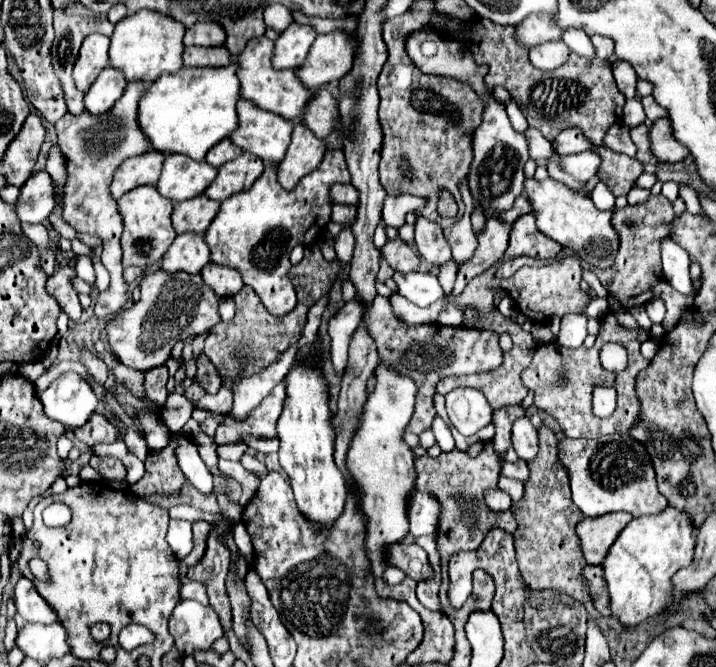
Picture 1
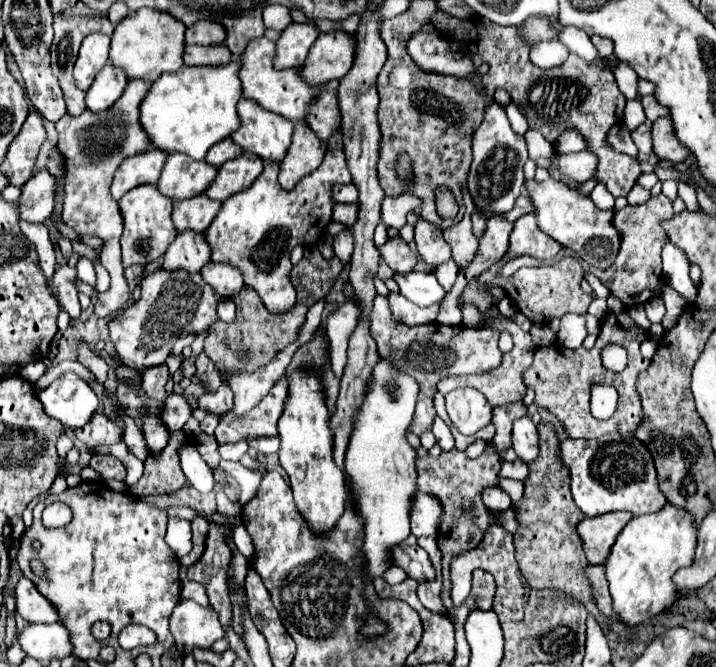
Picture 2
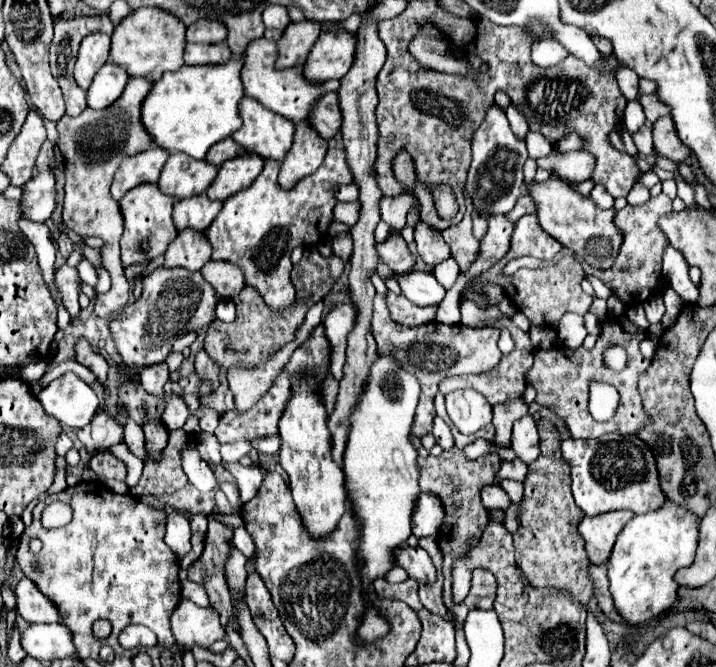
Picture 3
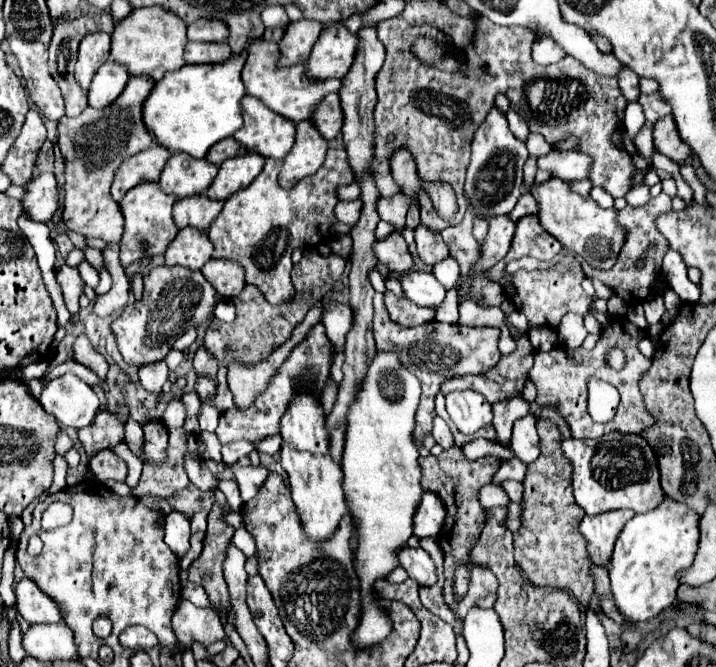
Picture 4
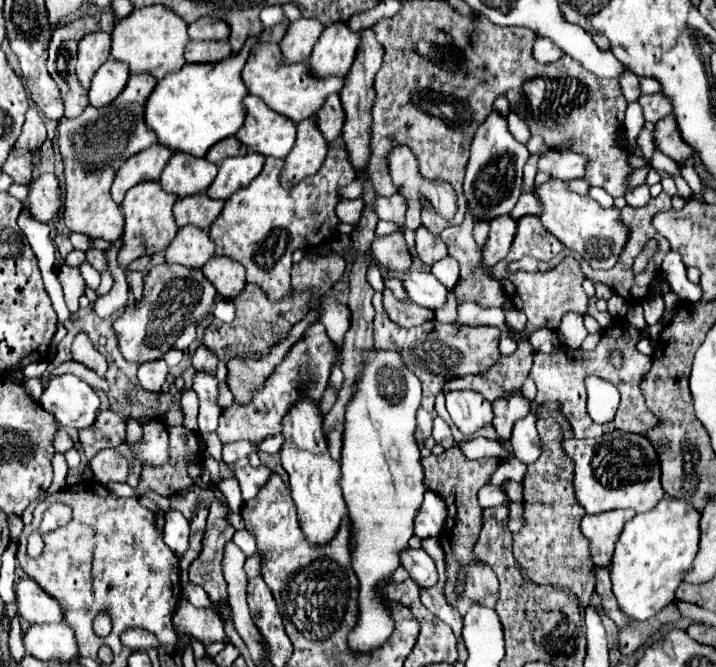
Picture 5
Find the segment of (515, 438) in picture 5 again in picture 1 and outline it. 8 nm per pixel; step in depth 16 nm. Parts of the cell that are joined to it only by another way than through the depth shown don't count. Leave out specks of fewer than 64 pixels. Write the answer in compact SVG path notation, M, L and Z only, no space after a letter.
M522 416L520 420L516 420L516 424L512 428L512 446L518 454L518 458L522 458L524 462L530 462L532 458L536 458L538 432L536 432L536 428L528 416Z

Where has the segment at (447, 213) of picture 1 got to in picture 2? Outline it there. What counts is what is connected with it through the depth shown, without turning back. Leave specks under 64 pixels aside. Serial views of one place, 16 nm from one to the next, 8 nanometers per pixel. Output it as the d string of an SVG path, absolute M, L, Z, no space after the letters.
M440 186L440 188L436 190L436 208L438 208L438 214L440 214L442 218L446 218L446 220L448 220L448 218L454 218L454 216L458 214L458 204L456 204L450 188Z

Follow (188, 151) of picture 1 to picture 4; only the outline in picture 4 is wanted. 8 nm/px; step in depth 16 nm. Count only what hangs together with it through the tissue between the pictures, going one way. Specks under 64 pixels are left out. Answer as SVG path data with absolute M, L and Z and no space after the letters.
M248 40L246 48L230 60L220 64L186 64L156 82L144 102L144 124L156 134L156 142L160 146L170 152L186 152L190 156L204 158L210 146L232 136L242 126L244 114L240 100L246 96L246 88L240 72L250 44L254 44L254 40Z

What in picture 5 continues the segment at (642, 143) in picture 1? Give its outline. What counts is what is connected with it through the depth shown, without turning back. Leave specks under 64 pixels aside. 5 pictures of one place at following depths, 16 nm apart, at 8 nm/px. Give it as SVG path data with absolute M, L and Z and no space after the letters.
M644 128L644 130L640 132L640 136L638 136L638 146L642 148L642 152L644 152L644 154L648 152L648 156L650 156L650 158L646 158L646 156L644 156L644 160L646 160L646 162L650 162L650 160L652 160L652 154L654 154L654 148L656 148L656 146L654 146L654 136L652 136L652 132L648 132L648 130Z

